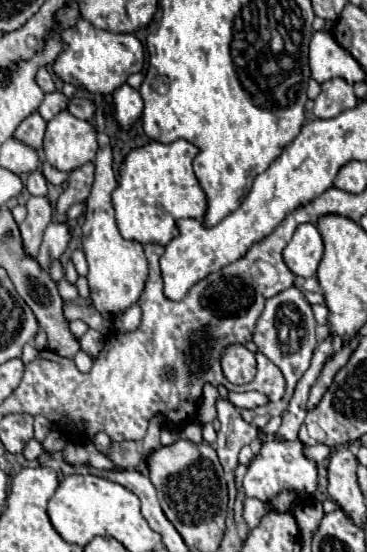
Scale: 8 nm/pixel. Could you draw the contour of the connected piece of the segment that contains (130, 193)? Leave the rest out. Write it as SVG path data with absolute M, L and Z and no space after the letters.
M151 141L143 147L133 149L121 161L117 187L113 191L113 207L119 231L125 239L139 241L141 245L167 245L177 235L177 219L203 217L207 201L191 167L195 155L197 147L187 141L175 141L169 145Z

